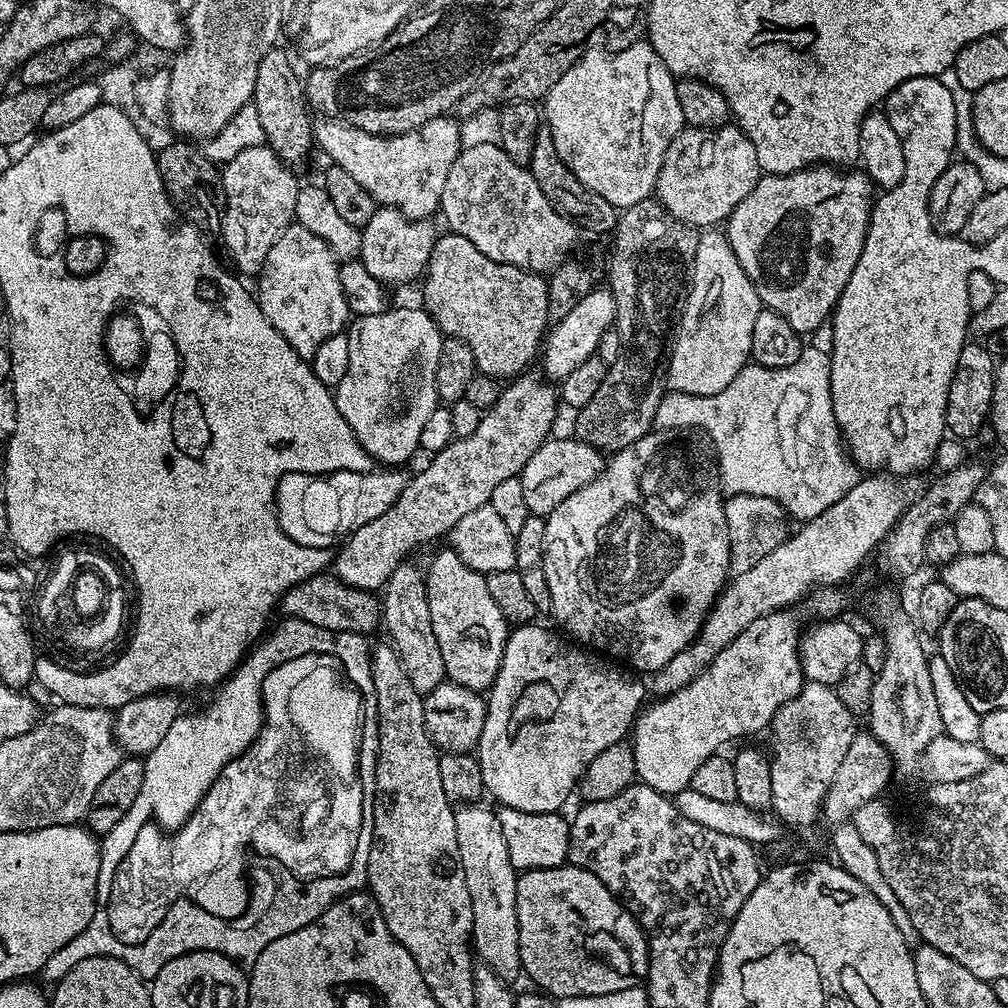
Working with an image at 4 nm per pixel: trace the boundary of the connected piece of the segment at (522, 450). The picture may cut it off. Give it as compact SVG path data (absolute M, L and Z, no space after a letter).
M521 374L515 377L501 391L498 402L494 402L494 406L484 412L482 422L478 422L478 430L474 430L470 438L455 439L450 446L435 453L429 459L432 461L417 476L413 475L409 479L406 490L398 494L398 502L394 502L394 506L390 506L386 514L351 532L339 545L340 553L337 551L334 556L334 575L337 580L349 584L352 588L361 588L371 593L383 589L396 567L409 559L408 551L411 548L416 548L419 544L428 544L439 536L447 537L452 527L462 522L462 518L466 518L466 514L471 514L478 510L478 506L491 501L494 490L501 482L520 475L526 462L530 462L530 458L534 458L534 454L543 446L545 440L553 435L552 423L556 420L556 404L558 405L557 389L539 375L528 375Z

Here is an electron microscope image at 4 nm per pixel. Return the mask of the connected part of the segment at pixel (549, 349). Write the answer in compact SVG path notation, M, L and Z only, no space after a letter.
M601 286L591 292L585 291L577 299L575 306L570 310L570 314L559 317L551 330L547 333L546 339L542 344L542 360L544 356L543 375L549 381L559 382L570 374L586 358L596 355L598 342L602 342L602 334L606 334L608 328L616 323L616 307L614 306L614 294L612 289L607 286Z

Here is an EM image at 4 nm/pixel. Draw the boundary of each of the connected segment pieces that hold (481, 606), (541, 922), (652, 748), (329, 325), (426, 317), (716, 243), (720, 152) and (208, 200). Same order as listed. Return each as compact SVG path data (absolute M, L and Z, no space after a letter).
M444 546L426 567L426 583L430 626L434 626L438 650L442 650L445 677L458 686L487 693L496 680L510 631L502 610L490 598L487 575L466 566L453 548Z
M571 866L521 871L516 877L516 909L520 967L549 997L612 994L639 985L647 977L648 939L640 923L594 874Z
M791 611L771 612L746 626L708 670L694 682L682 686L676 692L659 697L657 704L649 703L636 717L635 725L630 733L630 747L634 754L636 780L639 783L658 790L663 796L675 797L676 793L691 785L694 770L706 762L706 758L717 755L723 744L731 740L740 740L743 736L752 736L771 725L774 714L786 702L790 702L804 687L804 670L800 665L800 645L802 631L800 624L791 616Z
M295 222L289 224L278 242L270 246L270 254L266 254L254 295L262 314L266 314L266 322L294 346L299 356L312 357L326 338L344 332L349 323L346 294L342 294L342 282L338 282L339 269L330 246L318 234Z
M392 306L382 314L357 316L347 325L346 335L350 342L350 366L346 366L346 378L342 378L340 385L334 389L338 414L342 414L342 418L346 418L350 430L354 430L354 438L358 438L362 450L366 450L366 454L370 454L373 461L380 463L381 460L381 465L384 466L404 466L404 463L412 455L417 455L420 439L422 438L422 426L430 419L430 414L434 414L434 410L438 407L435 375L438 374L438 353L442 351L444 336L440 329L436 327L432 315L425 312L423 307L420 306L416 306L416 308L396 308L396 306Z
M720 230L705 231L698 242L696 262L690 273L688 305L672 341L667 387L695 396L713 396L726 390L749 363L754 322L761 310L758 294L750 278L746 278L746 270L742 270L727 235Z
M729 122L723 128L686 126L666 150L654 196L670 216L697 230L708 230L727 221L734 206L754 190L761 175L754 142L735 123Z
M176 138L172 145L157 152L156 161L158 174L162 174L162 182L166 186L166 194L181 216L202 233L219 233L224 214L224 181L221 169L195 143L184 138Z

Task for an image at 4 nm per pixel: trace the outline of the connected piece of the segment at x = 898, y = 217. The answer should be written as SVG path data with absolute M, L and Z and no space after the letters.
M919 76L918 78L910 78L906 82L902 82L888 95L886 101L886 111L890 118L890 126L894 126L894 134L898 134L898 142L902 142L902 154L906 154L906 174L902 174L902 182L898 182L898 186L881 191L879 195L875 197L874 207L872 210L872 217L868 223L868 233L866 234L866 242L862 246L862 254L858 258L858 266L854 266L854 274L850 274L850 282L846 282L846 290L842 290L842 294L838 298L836 307L830 317L830 328L832 324L832 348L830 347L830 355L832 361L830 362L830 394L832 395L832 405L834 406L834 418L838 422L840 427L840 434L844 438L845 445L848 450L848 455L852 457L855 463L859 464L861 469L864 470L887 470L891 475L897 478L908 478L911 472L920 472L932 459L936 456L936 451L940 448L940 443L943 442L944 436L946 437L946 429L944 426L944 419L946 418L946 398L950 394L950 382L954 378L954 370L958 366L958 354L962 354L966 343L966 337L969 335L970 324L967 319L964 320L952 320L952 300L948 296L960 296L966 290L966 282L968 281L968 272L962 270L960 272L960 244L962 240L959 235L946 236L943 235L932 224L932 220L928 217L928 196L932 193L932 187L934 182L938 178L942 178L942 174L948 169L948 165L953 163L954 153L957 151L955 138L956 138L956 118L954 114L954 102L950 98L950 90L946 90L946 86L942 86L942 82L935 76Z

